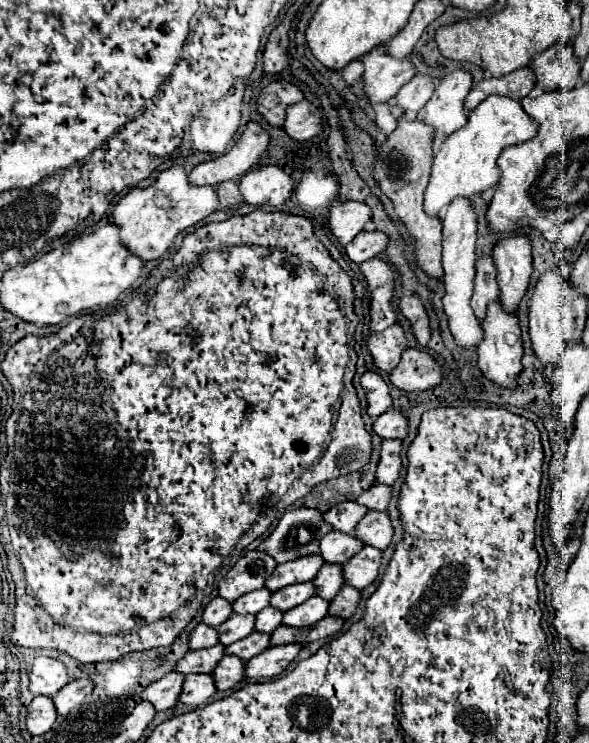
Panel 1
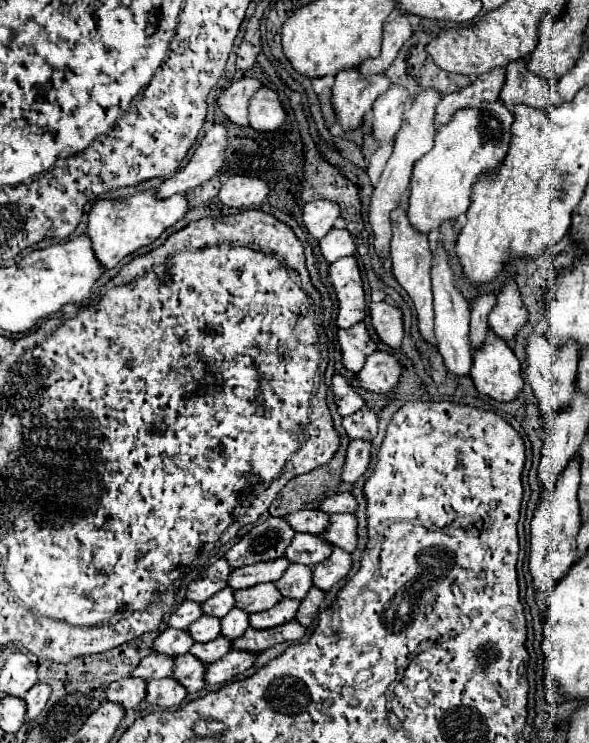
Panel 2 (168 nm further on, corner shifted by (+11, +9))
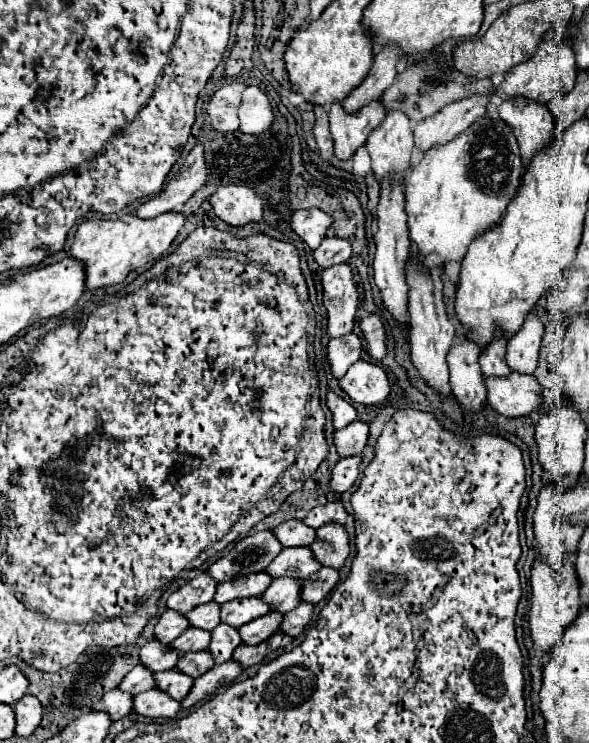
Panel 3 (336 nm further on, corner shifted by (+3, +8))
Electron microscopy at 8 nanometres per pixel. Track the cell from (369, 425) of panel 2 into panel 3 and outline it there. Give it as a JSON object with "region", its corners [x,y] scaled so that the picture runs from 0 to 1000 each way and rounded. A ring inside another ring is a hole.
{"region":[[[603,565],[593,573],[572,579],[569,581],[569,600],[572,600],[576,614],[589,616],[589,614],[613,611],[623,590],[626,590],[626,571],[613,568],[613,565]]]}

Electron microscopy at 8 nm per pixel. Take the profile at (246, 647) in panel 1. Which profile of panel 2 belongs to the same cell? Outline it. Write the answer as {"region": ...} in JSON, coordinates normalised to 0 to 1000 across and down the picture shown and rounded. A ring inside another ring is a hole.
{"region":[[[368,857],[368,860],[362,860],[362,863],[351,863],[351,865],[331,865],[324,873],[321,873],[321,879],[328,882],[328,884],[334,884],[341,892],[348,892],[348,895],[355,895],[355,892],[362,892],[362,890],[368,890],[368,887],[375,887],[385,876],[392,876],[392,865],[389,865],[389,860],[382,860],[382,857]]]}

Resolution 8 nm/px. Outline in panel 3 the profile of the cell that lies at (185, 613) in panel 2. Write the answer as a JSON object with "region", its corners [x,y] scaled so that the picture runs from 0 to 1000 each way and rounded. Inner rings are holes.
{"region":[[[284,821],[280,826],[273,826],[270,840],[263,843],[263,856],[273,864],[294,864],[317,845],[321,845],[321,834],[314,829],[301,826],[301,821]]]}

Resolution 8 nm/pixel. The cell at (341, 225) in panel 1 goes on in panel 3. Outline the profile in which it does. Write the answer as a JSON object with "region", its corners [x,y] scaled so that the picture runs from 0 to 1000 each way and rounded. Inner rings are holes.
{"region":[[[521,280],[521,283],[504,283],[494,291],[494,307],[501,310],[501,315],[508,315],[518,328],[535,336],[545,323],[552,320],[555,307],[562,307],[565,293],[559,293],[559,288],[552,288],[548,283],[538,280]]]}

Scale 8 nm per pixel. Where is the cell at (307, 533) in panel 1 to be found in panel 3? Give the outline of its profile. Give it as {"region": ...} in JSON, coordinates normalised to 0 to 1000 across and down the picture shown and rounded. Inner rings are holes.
{"region":[[[447,713],[409,724],[396,740],[372,751],[351,770],[368,783],[385,783],[423,770],[447,770],[477,740],[480,735],[463,724],[463,713]]]}

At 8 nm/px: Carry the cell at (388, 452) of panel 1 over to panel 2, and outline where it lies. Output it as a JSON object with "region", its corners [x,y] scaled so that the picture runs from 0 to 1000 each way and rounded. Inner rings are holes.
{"region":[[[596,594],[579,634],[582,650],[603,650],[626,629],[626,594]]]}

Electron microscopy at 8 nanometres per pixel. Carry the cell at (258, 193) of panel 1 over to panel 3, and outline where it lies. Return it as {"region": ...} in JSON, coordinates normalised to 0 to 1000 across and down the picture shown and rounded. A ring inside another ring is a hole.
{"region":[[[372,250],[355,272],[365,288],[392,304],[413,304],[426,296],[447,293],[447,269],[440,266],[436,256],[419,250]]]}

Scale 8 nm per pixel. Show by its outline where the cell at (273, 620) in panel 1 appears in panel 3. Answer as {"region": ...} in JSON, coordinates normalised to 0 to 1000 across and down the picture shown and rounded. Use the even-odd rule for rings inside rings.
{"region":[[[372,840],[362,851],[358,851],[358,867],[355,875],[365,883],[365,891],[385,891],[396,883],[396,875],[409,867],[409,853],[406,845],[399,843],[382,843]]]}

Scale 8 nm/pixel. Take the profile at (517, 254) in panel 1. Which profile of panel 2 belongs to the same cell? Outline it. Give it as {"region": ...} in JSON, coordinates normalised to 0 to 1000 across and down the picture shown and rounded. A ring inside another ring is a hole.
{"region":[[[864,378],[851,397],[844,397],[844,410],[830,421],[830,440],[834,445],[871,464],[881,443],[895,435],[895,416],[888,413],[888,405],[881,400],[881,389],[874,378]]]}

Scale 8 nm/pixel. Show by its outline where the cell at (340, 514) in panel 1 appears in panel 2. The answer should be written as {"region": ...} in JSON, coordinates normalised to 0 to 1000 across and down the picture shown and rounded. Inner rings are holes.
{"region":[[[511,685],[484,696],[491,709],[504,717],[528,717],[545,720],[552,715],[552,707],[559,704],[559,693],[545,690],[542,685]]]}

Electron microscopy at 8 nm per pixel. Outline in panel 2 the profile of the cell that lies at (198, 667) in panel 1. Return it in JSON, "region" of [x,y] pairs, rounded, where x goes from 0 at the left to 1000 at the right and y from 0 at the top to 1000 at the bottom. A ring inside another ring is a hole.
{"region":[[[256,879],[246,887],[239,887],[233,900],[222,906],[222,911],[246,911],[246,917],[277,914],[287,911],[287,900],[294,900],[290,884],[267,884],[267,879]]]}

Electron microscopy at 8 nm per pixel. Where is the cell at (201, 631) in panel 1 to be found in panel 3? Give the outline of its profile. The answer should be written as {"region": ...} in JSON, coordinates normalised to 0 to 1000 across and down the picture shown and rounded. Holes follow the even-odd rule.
{"region":[[[253,861],[239,872],[236,883],[239,883],[239,894],[256,899],[260,904],[270,904],[270,902],[294,899],[307,880],[301,880],[301,875],[287,875],[287,867],[277,867],[277,864],[267,864],[267,861]]]}

